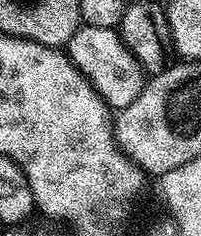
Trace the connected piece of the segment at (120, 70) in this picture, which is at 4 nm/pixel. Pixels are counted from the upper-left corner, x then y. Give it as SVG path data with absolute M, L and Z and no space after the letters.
M80 25L73 37L69 37L65 54L71 58L72 65L90 81L108 107L118 109L137 101L145 82L145 72L137 57L133 57L130 49L123 44L123 38L116 28L101 29L97 25Z

